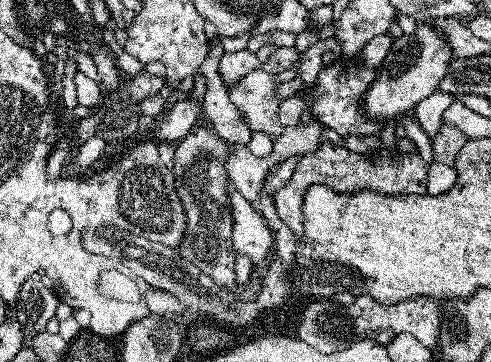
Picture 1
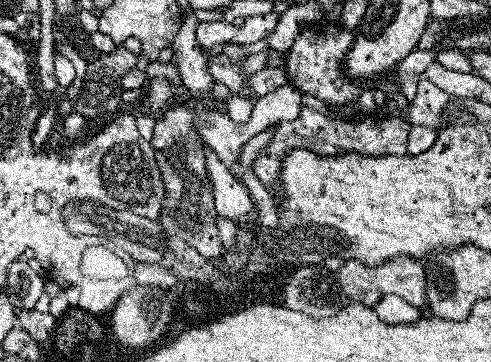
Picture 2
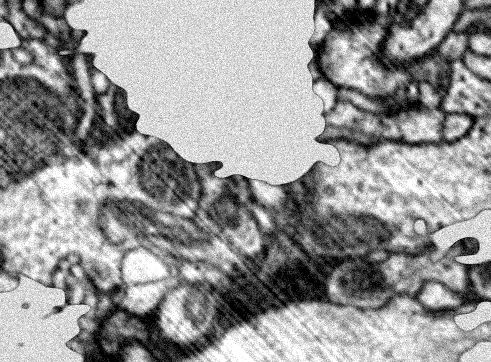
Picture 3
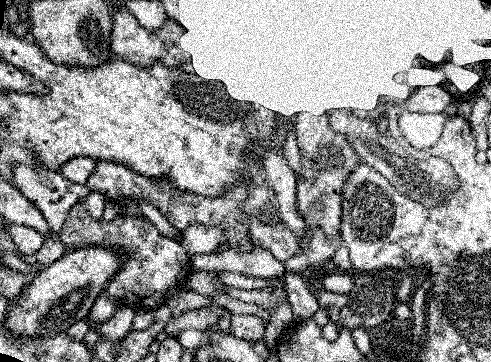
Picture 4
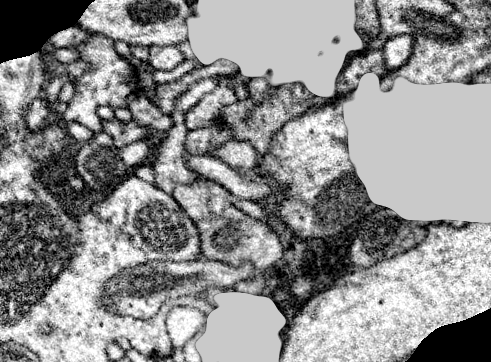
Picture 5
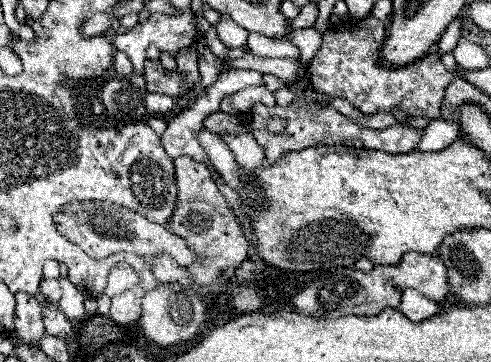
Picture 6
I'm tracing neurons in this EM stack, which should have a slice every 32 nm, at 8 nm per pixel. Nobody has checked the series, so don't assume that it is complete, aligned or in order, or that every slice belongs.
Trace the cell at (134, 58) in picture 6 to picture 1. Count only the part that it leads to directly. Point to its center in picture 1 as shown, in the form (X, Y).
(170, 30)

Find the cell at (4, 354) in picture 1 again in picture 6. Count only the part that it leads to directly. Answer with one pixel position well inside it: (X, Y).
(29, 326)

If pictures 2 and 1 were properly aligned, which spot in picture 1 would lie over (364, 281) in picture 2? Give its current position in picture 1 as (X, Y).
(375, 318)

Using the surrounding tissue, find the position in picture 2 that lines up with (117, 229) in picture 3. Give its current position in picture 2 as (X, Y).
(76, 225)

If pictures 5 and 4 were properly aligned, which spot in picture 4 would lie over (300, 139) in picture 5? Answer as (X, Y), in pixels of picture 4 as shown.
(211, 177)

